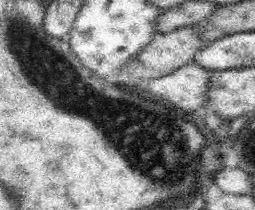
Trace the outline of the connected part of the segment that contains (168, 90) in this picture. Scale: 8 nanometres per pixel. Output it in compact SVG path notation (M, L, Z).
M189 64L173 74L152 80L145 89L175 108L193 114L197 110L204 110L208 101L211 73L197 64Z

